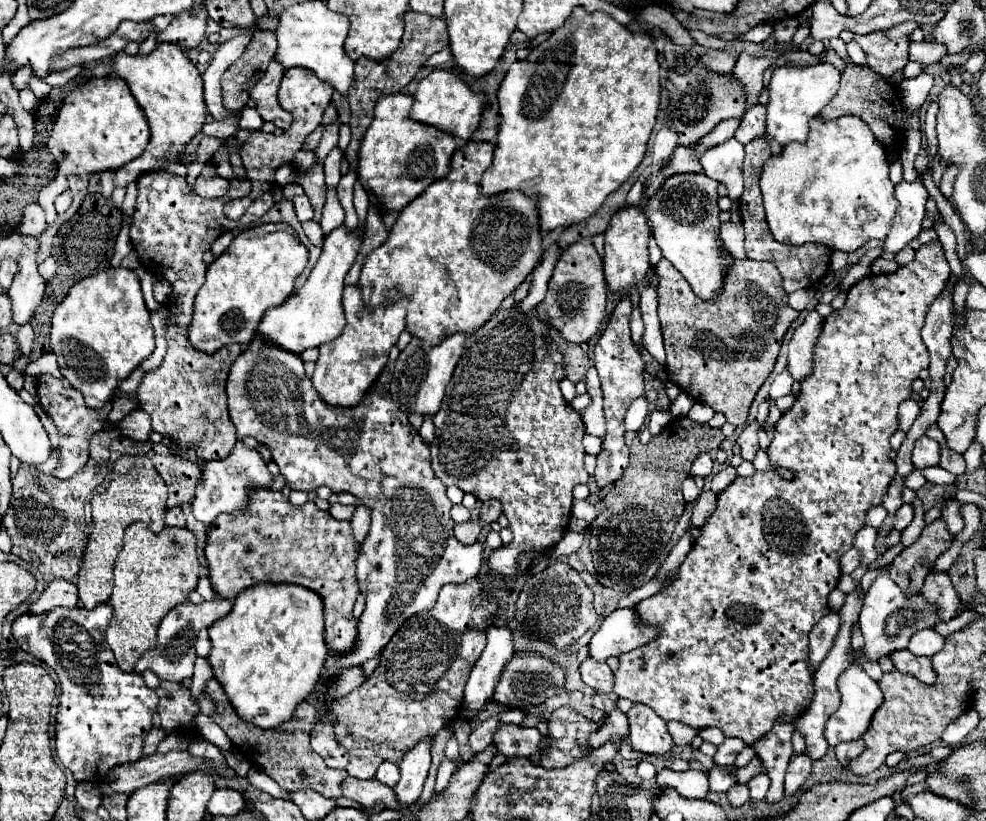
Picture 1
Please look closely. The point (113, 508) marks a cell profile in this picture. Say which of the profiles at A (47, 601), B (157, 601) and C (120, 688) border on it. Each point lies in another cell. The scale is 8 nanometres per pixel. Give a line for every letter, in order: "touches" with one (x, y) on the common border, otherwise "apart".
A: touches (77, 594)
B: touches (113, 568)
C: touches (93, 607)

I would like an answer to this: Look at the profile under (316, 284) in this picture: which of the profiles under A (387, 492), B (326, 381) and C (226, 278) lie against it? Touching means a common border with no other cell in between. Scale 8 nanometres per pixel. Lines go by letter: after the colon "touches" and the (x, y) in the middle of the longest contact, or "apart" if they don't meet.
A: touches (276, 346)
B: touches (344, 319)
C: touches (268, 308)

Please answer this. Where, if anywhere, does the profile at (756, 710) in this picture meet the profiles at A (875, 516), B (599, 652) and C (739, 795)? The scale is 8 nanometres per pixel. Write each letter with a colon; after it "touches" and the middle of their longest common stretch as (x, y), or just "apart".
A: touches (868, 512)
B: touches (649, 641)
C: apart

